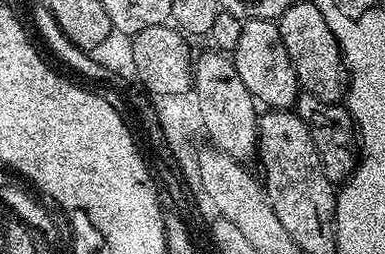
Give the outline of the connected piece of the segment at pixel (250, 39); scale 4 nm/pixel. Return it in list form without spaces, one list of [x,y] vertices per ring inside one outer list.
[[[275,19],[244,20],[242,35],[238,38],[236,51],[230,56],[242,82],[246,82],[246,90],[268,110],[288,110],[295,105],[302,89],[294,74],[294,66],[290,62],[290,54],[286,54],[286,46],[282,46],[280,25]]]

